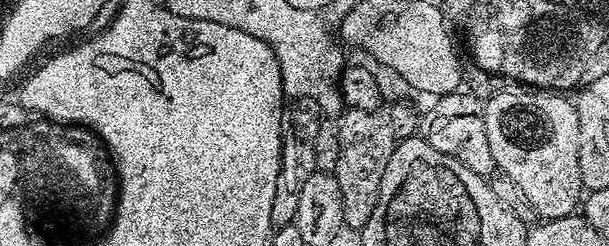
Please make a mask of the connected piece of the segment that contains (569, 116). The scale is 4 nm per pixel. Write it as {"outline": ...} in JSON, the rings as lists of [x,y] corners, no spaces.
{"outline":[[[503,91],[484,102],[486,136],[490,142],[490,155],[494,155],[497,170],[518,186],[533,207],[537,218],[553,221],[559,217],[571,217],[582,201],[582,186],[578,171],[578,111],[567,96],[553,91],[549,96],[508,94]]]}

